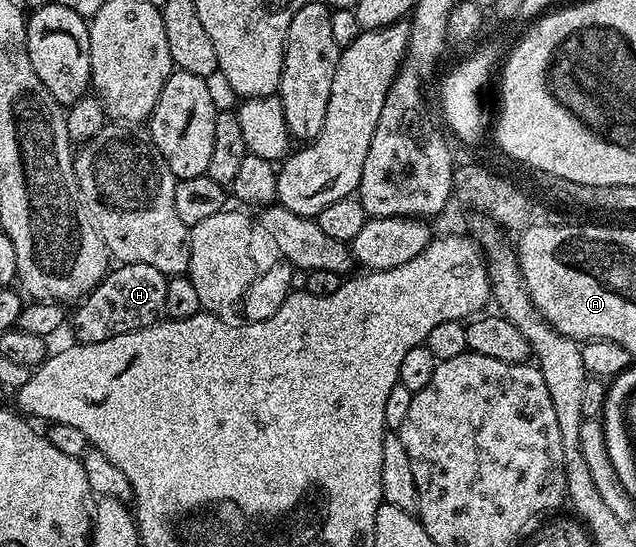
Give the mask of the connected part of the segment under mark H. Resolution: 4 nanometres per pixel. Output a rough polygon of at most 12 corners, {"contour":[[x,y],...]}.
{"contour":[[155,266],[105,273],[72,313],[72,339],[107,342],[165,316]]}

